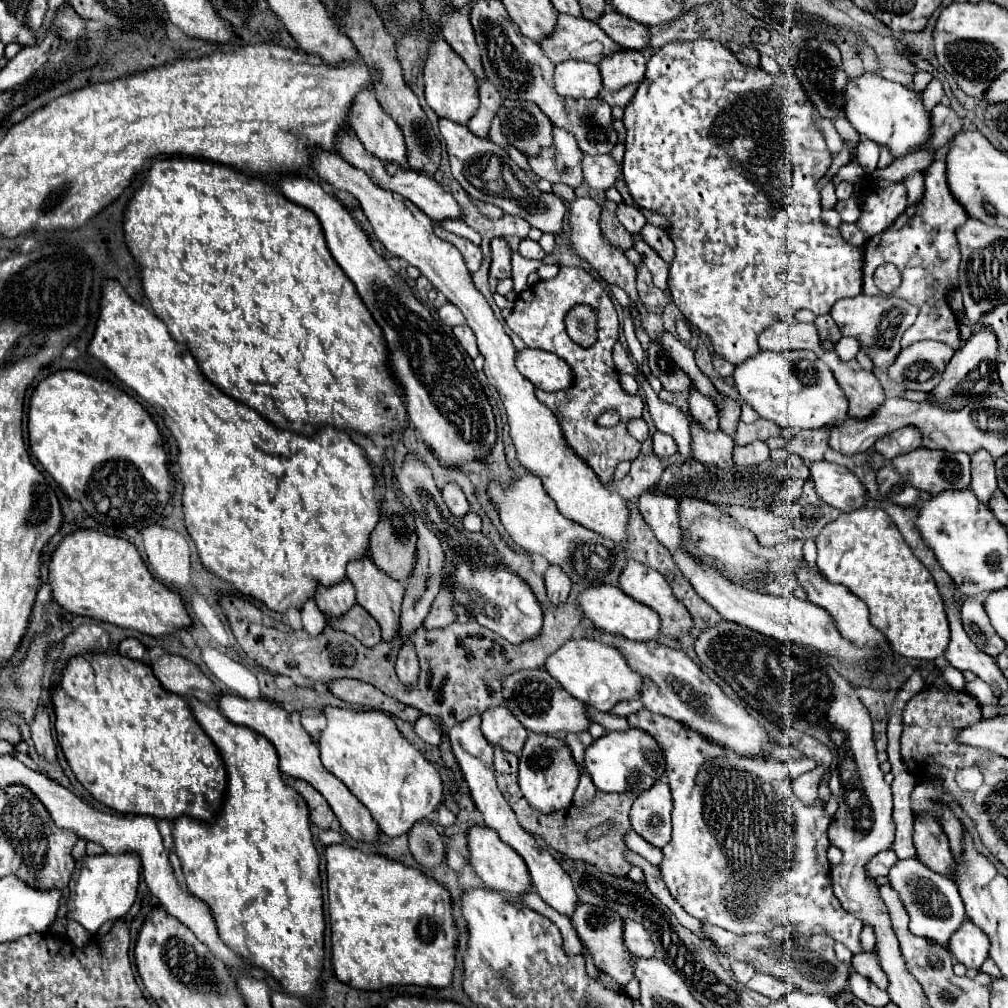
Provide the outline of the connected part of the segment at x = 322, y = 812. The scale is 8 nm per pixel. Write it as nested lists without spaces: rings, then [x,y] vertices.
[[[287,776],[285,782],[287,782],[291,788],[295,788],[295,790],[305,798],[305,802],[307,802],[307,806],[309,806],[311,822],[313,822],[317,828],[321,828],[321,830],[331,828],[331,822],[335,820],[335,814],[333,814],[331,806],[327,804],[327,800],[325,800],[309,782],[305,782],[305,780],[301,780],[301,778]]]

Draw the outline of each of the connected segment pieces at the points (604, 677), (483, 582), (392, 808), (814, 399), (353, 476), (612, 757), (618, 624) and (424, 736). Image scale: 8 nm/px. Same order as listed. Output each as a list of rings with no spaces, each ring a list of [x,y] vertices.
[[[593,638],[567,640],[555,654],[547,658],[545,668],[569,694],[603,712],[609,712],[617,702],[637,698],[645,684],[645,676],[633,670],[617,648]]]
[[[447,564],[447,570],[449,570],[449,576],[453,576],[455,600],[467,606],[471,616],[481,626],[497,632],[511,644],[523,644],[523,640],[535,640],[535,636],[539,636],[543,626],[543,610],[535,594],[531,592],[531,588],[517,574],[505,568],[497,568],[497,570],[481,568],[471,572],[467,564],[459,566],[457,572],[451,570],[451,564]]]
[[[331,706],[323,714],[329,724],[319,738],[321,762],[371,812],[383,834],[389,838],[407,834],[413,824],[437,812],[445,800],[439,770],[401,736],[387,714]]]
[[[759,350],[735,368],[735,388],[761,418],[773,420],[789,430],[823,428],[847,418],[847,396],[839,388],[831,368],[809,350],[769,352]]]
[[[105,280],[103,282],[103,298],[101,298],[101,316],[95,328],[95,336],[89,344],[89,352],[99,358],[109,370],[113,370],[113,374],[123,380],[129,388],[133,388],[143,400],[147,400],[153,408],[163,408],[165,410],[165,426],[171,430],[171,434],[175,436],[175,440],[179,442],[179,478],[185,486],[183,490],[183,510],[185,510],[185,526],[189,536],[193,538],[201,564],[217,574],[221,580],[233,584],[233,588],[245,596],[255,598],[257,602],[263,602],[269,610],[273,612],[287,612],[289,608],[297,608],[301,610],[301,606],[315,598],[317,588],[321,586],[335,586],[339,582],[343,582],[347,578],[347,564],[351,560],[361,560],[363,556],[369,554],[369,536],[375,528],[375,524],[379,522],[381,516],[381,502],[377,500],[375,494],[375,474],[371,470],[371,464],[365,456],[365,452],[349,438],[349,434],[343,430],[341,432],[341,440],[339,440],[339,430],[337,428],[321,428],[315,436],[303,436],[303,434],[295,434],[295,432],[283,432],[279,428],[275,428],[271,422],[263,420],[261,414],[257,414],[253,408],[249,408],[247,404],[241,404],[237,400],[233,400],[231,396],[225,396],[219,388],[215,388],[199,370],[195,358],[191,356],[191,352],[183,346],[177,344],[171,334],[167,332],[167,326],[155,316],[151,314],[145,306],[133,302],[127,292],[121,288],[119,282],[115,280]]]
[[[635,728],[625,732],[607,732],[585,752],[585,770],[591,774],[593,784],[601,792],[629,792],[631,796],[639,796],[665,774],[665,768],[667,762],[657,740]]]
[[[595,586],[595,588],[585,588],[577,592],[577,604],[581,614],[593,624],[593,628],[603,630],[607,634],[621,634],[627,640],[637,640],[637,642],[647,642],[655,640],[659,636],[659,616],[651,610],[645,608],[645,604],[633,600],[627,596],[621,588],[617,586]]]
[[[421,716],[417,722],[415,722],[415,732],[421,740],[425,740],[427,744],[433,744],[433,746],[439,746],[441,744],[441,736],[443,736],[443,728],[439,722],[435,722],[433,718],[429,716]]]

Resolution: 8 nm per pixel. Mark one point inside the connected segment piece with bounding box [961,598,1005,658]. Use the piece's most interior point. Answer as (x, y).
(975, 620)

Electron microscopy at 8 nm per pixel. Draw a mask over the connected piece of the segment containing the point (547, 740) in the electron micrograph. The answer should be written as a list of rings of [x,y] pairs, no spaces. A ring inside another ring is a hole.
[[[531,732],[519,756],[519,786],[527,802],[541,812],[555,812],[567,808],[579,782],[579,766],[565,740],[547,734]]]

